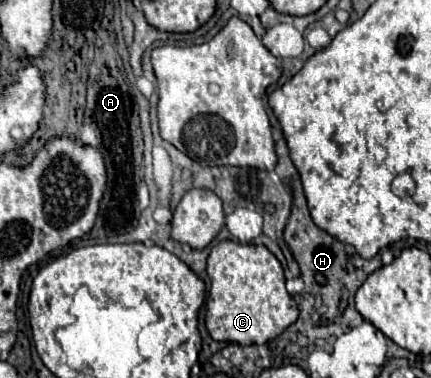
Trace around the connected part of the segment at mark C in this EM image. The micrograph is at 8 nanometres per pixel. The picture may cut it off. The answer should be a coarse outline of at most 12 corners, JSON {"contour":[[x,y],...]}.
{"contour":[[217,243],[207,329],[263,345],[297,321],[265,245]]}

